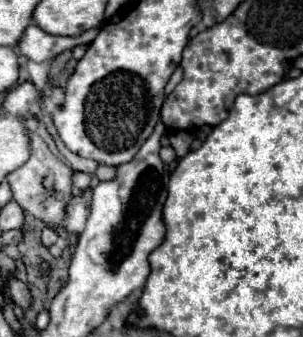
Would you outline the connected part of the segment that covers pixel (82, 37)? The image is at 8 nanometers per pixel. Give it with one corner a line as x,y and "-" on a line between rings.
30,24
18,44
20,52
28,56
34,62
50,62
56,56
60,56
64,50
72,50
80,44
90,44
92,38
96,38
96,30
86,30
78,36
52,36
44,30
40,30
38,24

